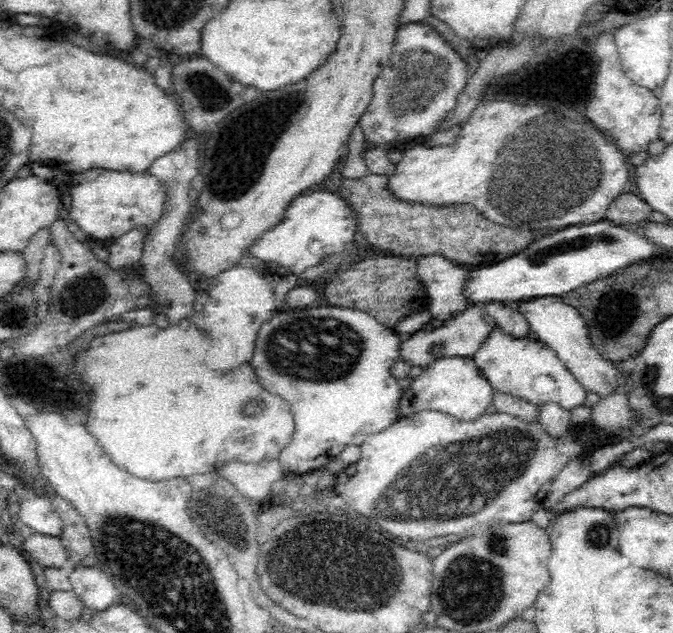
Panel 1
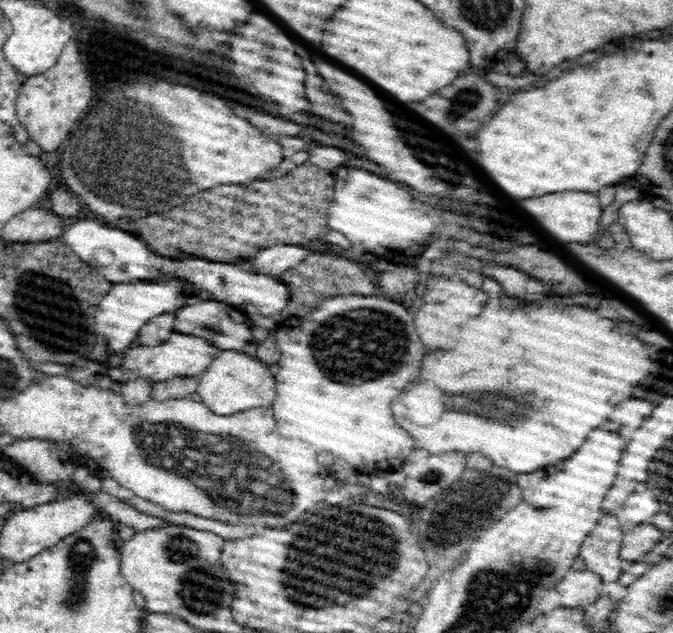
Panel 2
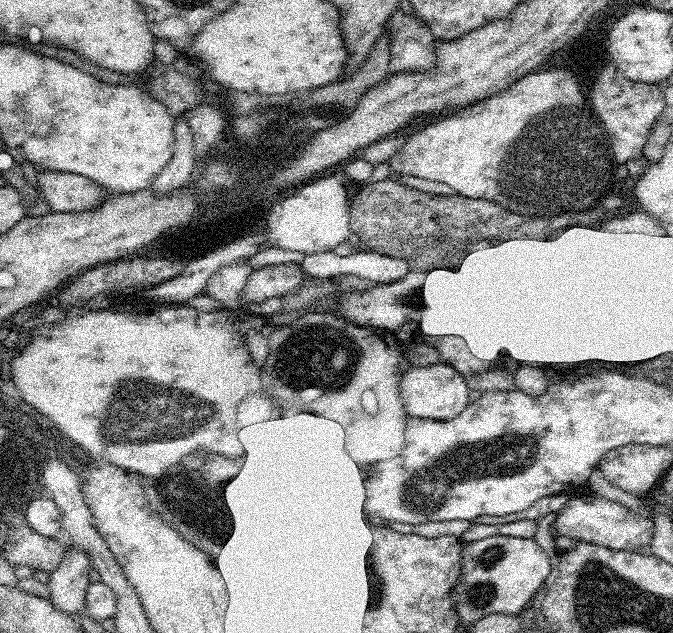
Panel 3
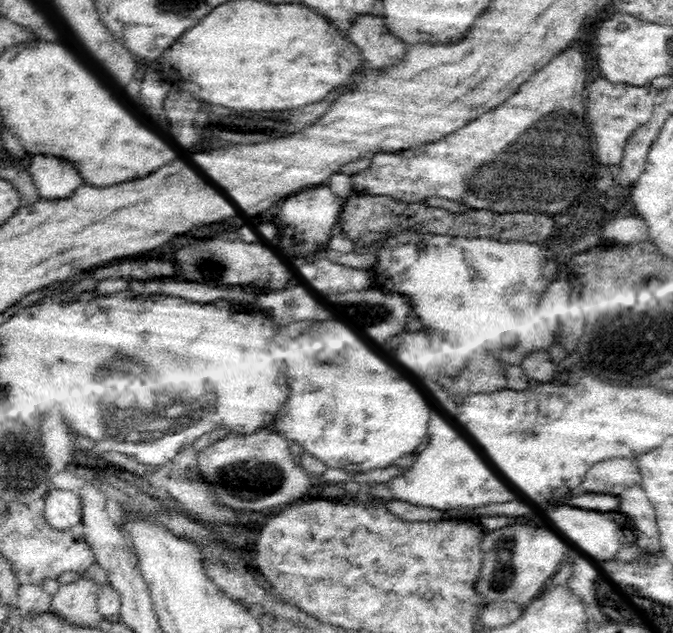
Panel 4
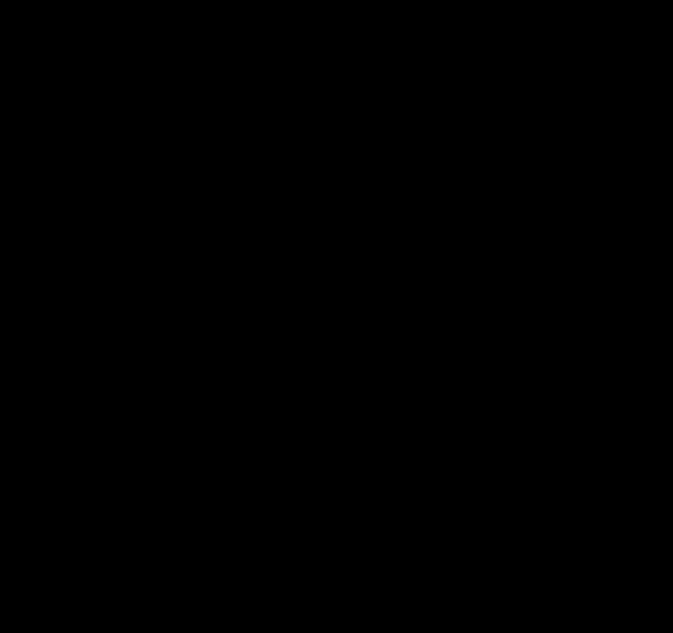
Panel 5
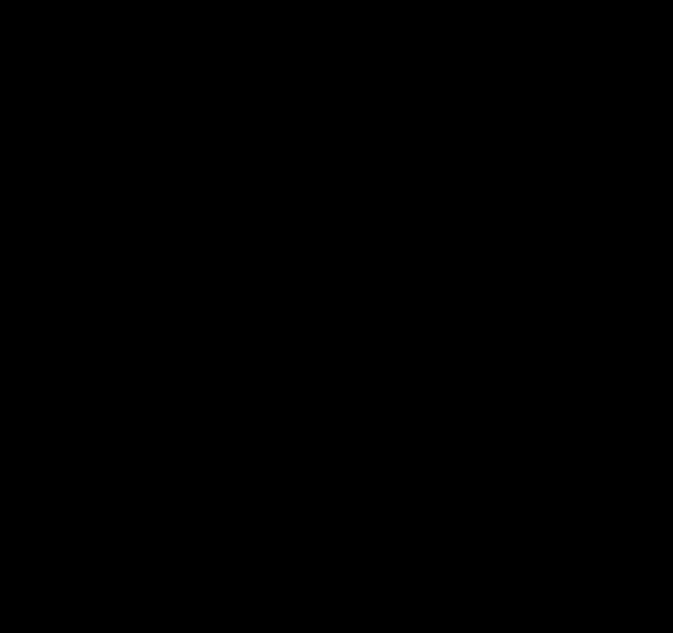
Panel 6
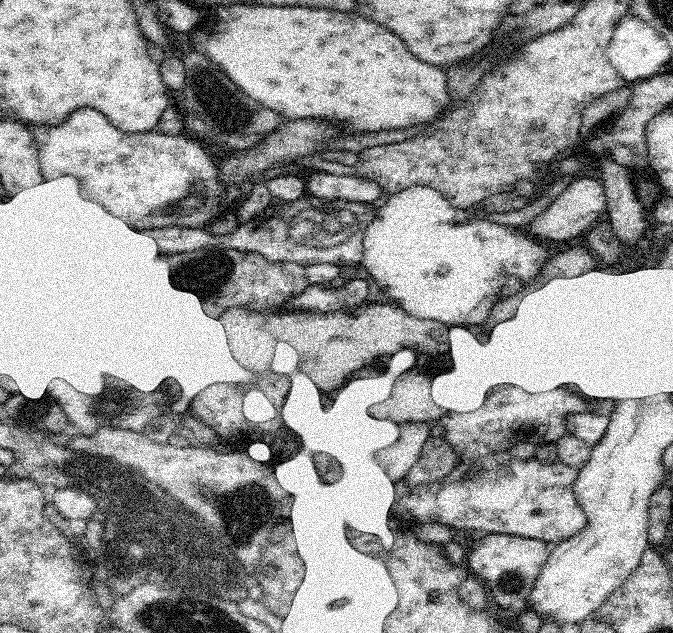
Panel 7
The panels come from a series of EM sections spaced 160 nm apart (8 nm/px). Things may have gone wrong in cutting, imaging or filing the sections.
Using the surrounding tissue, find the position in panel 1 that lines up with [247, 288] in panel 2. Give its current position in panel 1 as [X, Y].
[433, 297]

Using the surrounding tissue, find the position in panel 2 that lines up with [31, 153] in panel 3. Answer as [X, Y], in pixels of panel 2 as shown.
[627, 169]

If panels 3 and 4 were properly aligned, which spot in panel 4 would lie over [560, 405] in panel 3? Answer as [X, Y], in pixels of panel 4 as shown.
[555, 415]

